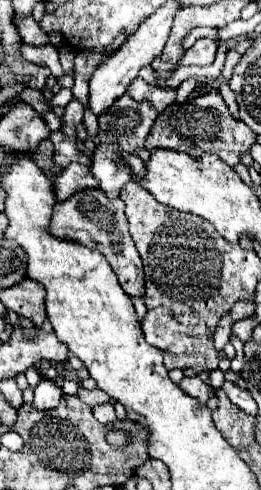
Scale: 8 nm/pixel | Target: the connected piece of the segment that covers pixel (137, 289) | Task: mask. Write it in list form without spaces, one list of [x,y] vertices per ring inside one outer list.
[[[82,190],[76,192],[66,202],[58,202],[52,212],[50,220],[50,234],[58,236],[60,240],[72,240],[78,244],[86,244],[88,248],[96,248],[106,256],[110,262],[114,274],[118,276],[118,282],[122,290],[128,296],[142,298],[144,292],[144,278],[142,278],[142,260],[140,254],[132,242],[132,236],[128,232],[128,220],[124,214],[124,204],[120,198],[110,200],[102,196],[98,190]]]

